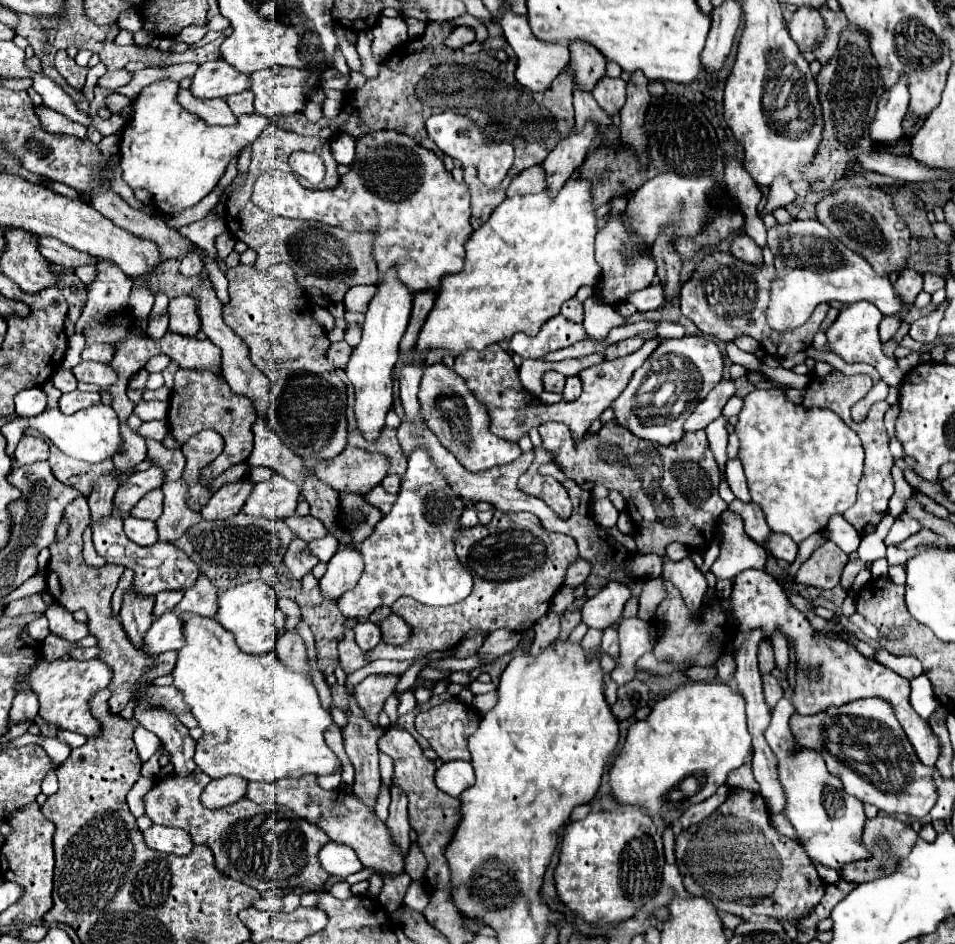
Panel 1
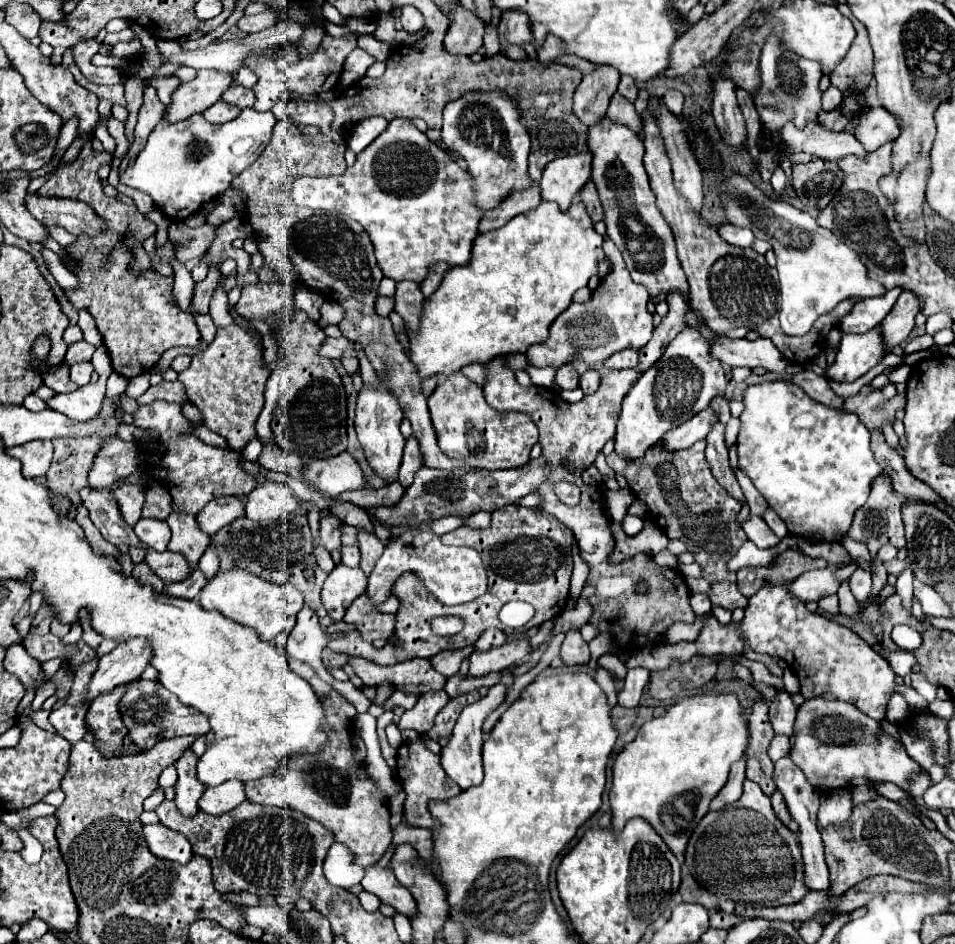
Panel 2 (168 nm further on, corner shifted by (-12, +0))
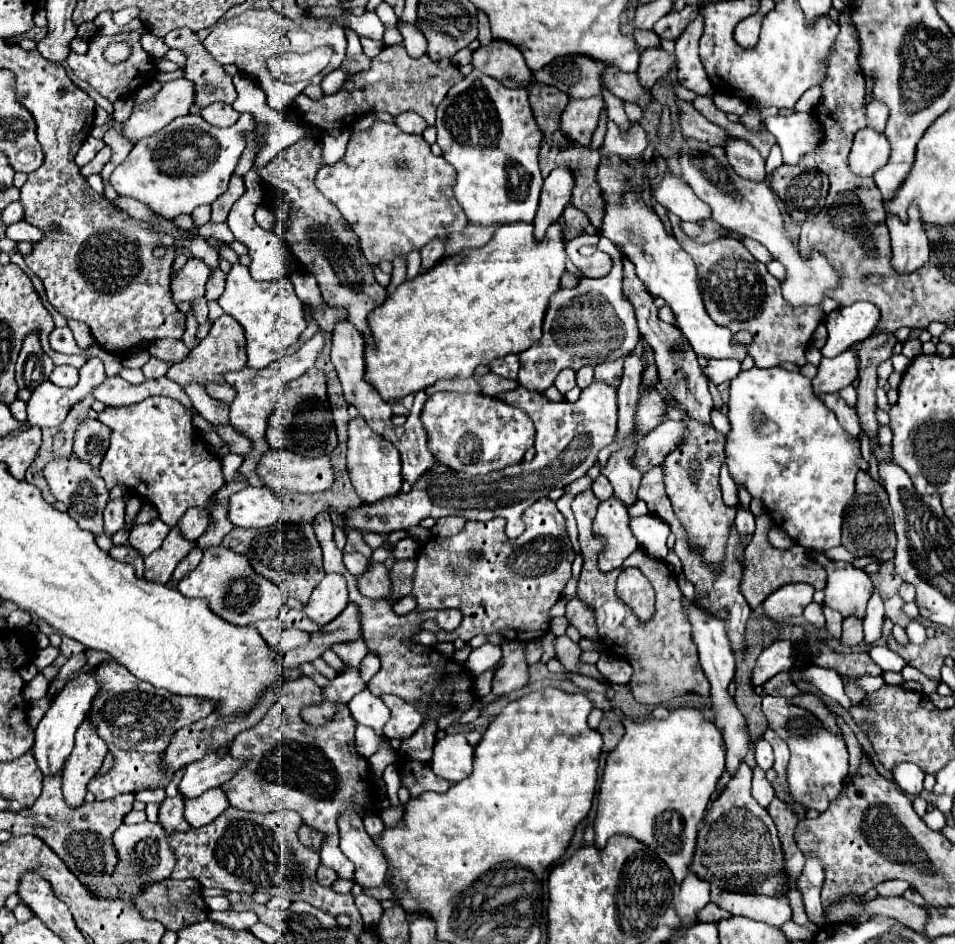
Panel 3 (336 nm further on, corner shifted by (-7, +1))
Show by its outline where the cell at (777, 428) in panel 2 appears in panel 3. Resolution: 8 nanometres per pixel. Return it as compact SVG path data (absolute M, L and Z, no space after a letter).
M751 367L749 371L741 371L731 381L727 415L731 431L727 435L725 455L733 481L745 485L753 497L761 499L773 521L785 529L795 543L811 551L839 547L843 511L855 495L855 475L861 471L857 463L861 445L857 437L839 425L835 413L819 403L811 381L801 371L785 371L781 367Z

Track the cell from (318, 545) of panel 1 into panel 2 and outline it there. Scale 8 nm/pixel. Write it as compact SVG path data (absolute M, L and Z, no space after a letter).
M342 546L342 564L344 566L358 566L360 564L360 550L356 546Z

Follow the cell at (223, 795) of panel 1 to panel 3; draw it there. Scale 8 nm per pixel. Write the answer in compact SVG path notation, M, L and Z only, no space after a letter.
M221 787L207 789L197 799L185 801L185 819L191 823L191 827L201 827L219 817L227 807L229 799Z

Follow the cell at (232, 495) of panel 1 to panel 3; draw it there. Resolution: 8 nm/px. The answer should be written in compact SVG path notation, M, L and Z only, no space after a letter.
M191 507L187 509L187 513L179 519L179 525L177 525L183 535L191 541L197 541L205 529L209 527L209 511L205 507Z

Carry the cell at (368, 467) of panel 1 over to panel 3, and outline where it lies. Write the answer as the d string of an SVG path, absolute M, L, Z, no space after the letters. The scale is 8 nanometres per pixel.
M269 449L261 457L257 465L257 475L273 491L285 489L285 491L297 491L297 493L319 493L329 489L335 483L335 469L329 455L303 457L303 455L295 455L293 451L275 451L275 449Z

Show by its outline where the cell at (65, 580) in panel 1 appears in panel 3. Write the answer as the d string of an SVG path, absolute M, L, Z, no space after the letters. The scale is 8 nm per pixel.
M85 719L85 723L75 733L75 749L65 761L63 773L63 795L71 807L83 803L85 787L99 771L105 755L107 745L97 735L97 727L93 725L93 721Z

